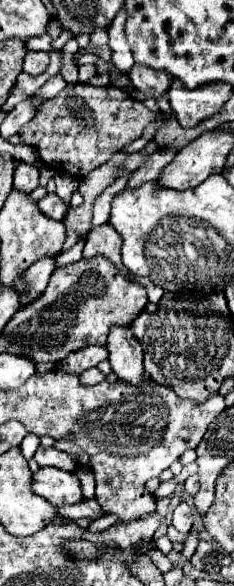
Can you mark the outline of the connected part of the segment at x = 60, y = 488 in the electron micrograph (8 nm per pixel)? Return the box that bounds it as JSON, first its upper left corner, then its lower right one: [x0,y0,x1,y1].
[30,467,82,505]

